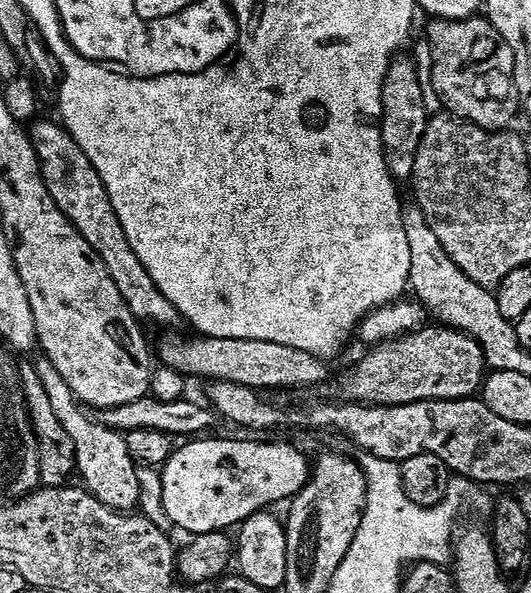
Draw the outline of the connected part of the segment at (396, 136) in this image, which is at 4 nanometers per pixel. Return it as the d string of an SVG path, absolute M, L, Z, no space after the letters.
M396 58L392 60L383 82L383 114L379 124L379 133L383 139L385 162L396 181L411 180L413 166L417 162L417 150L421 146L421 138L425 138L429 111L425 106L422 94L421 74L415 69L411 60Z

